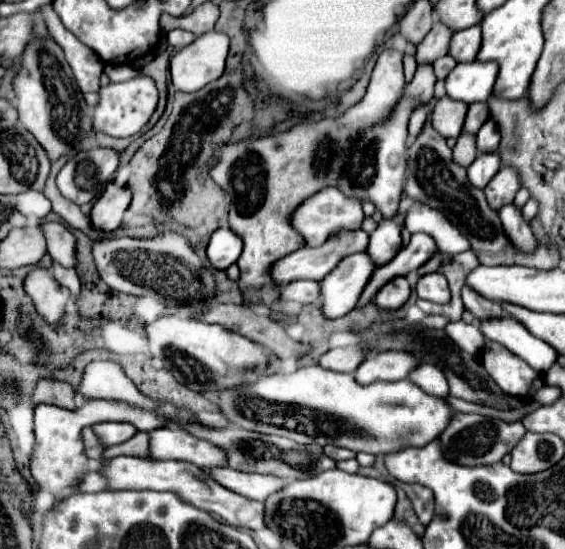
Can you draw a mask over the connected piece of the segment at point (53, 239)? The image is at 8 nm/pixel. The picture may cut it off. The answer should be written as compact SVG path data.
M45 223L43 233L47 237L49 255L63 267L77 267L77 239L61 223Z

